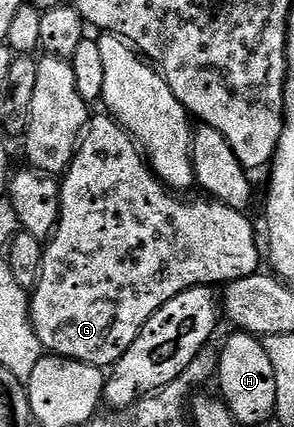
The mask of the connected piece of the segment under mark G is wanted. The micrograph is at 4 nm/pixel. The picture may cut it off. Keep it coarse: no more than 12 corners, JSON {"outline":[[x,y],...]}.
{"outline":[[112,116],[60,177],[29,317],[109,370],[188,288],[262,271]]}

